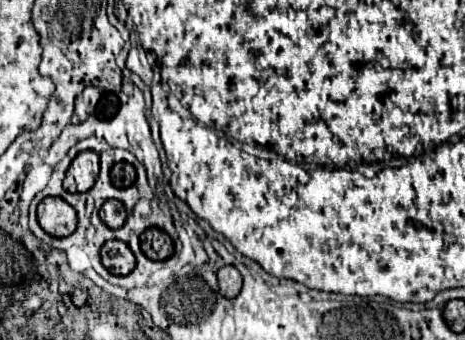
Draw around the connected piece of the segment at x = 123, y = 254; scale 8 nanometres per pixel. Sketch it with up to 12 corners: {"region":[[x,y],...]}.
{"region":[[107,241],[101,261],[113,275],[129,275],[135,257],[127,243]]}

